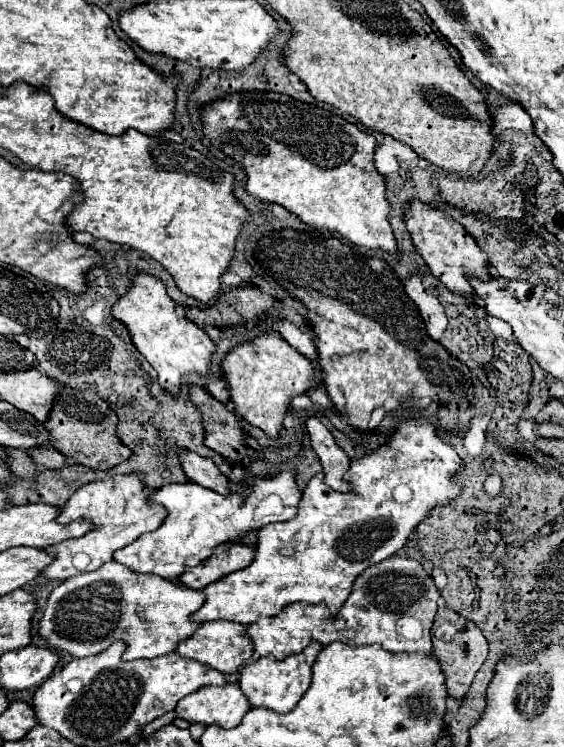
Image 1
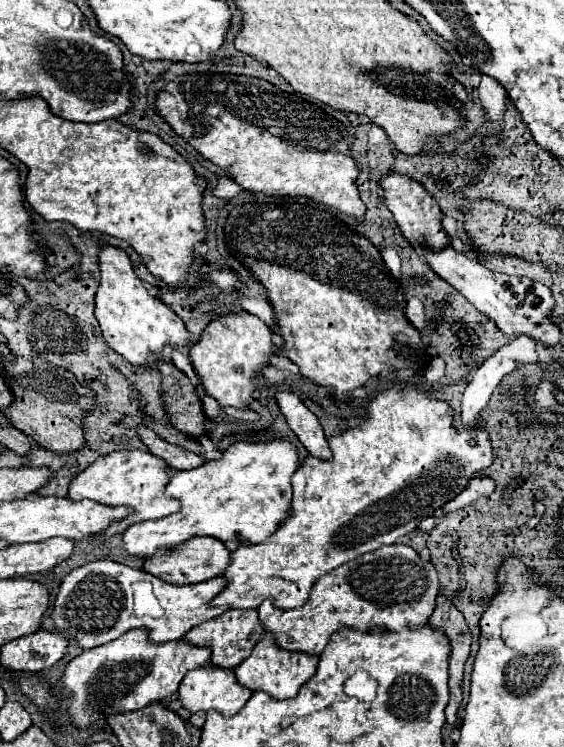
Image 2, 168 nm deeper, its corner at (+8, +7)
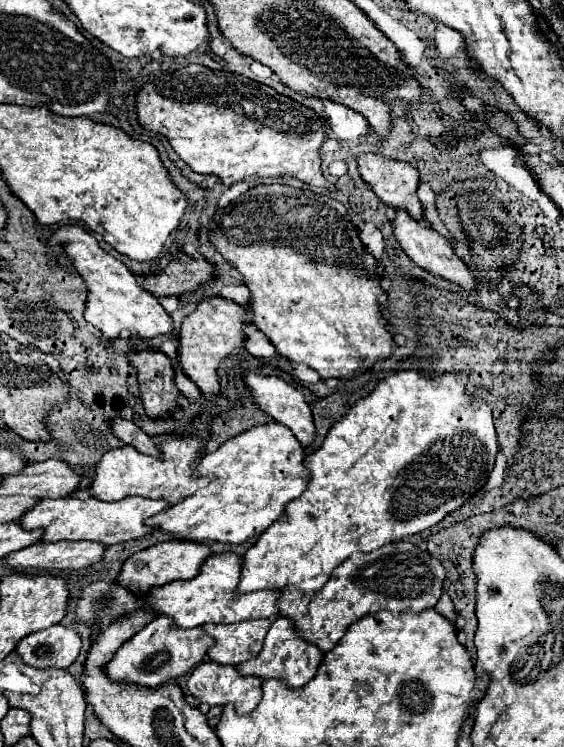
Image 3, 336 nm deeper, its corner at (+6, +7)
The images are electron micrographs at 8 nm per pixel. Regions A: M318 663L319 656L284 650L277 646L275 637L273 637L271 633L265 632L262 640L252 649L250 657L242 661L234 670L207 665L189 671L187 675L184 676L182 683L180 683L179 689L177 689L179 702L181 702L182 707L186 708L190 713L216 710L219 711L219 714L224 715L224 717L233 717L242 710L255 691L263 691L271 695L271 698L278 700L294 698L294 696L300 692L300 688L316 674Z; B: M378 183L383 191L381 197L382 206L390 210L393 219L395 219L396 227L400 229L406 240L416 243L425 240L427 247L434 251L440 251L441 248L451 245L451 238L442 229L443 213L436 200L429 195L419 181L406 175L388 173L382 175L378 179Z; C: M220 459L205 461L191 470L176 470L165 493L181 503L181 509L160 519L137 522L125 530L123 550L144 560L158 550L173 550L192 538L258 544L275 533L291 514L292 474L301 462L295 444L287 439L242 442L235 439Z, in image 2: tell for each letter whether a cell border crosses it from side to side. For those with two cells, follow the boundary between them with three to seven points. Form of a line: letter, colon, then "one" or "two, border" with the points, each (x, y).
A: two, border (234, 670), (235, 678), (253, 691)
B: one
C: one

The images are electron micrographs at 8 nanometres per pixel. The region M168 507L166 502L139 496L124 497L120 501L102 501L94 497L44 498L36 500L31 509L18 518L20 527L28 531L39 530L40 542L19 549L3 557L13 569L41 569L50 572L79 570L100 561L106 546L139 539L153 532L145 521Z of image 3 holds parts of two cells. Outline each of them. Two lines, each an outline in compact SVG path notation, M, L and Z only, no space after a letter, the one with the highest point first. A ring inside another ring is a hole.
M71 496L57 499L44 498L36 500L33 507L26 510L17 522L25 530L39 530L40 542L86 540L108 546L139 539L153 532L152 528L146 526L145 521L167 507L168 504L161 500L139 496L124 497L120 501L110 502L94 497L88 497L88 499L77 499Z
M86 540L38 542L9 553L3 561L13 569L79 570L100 561L106 546Z

